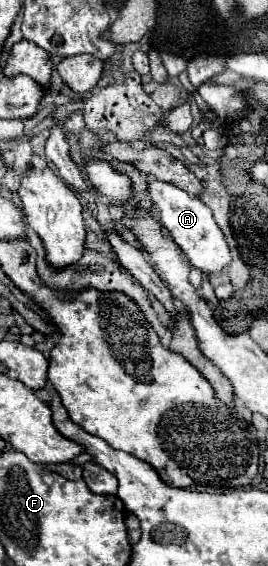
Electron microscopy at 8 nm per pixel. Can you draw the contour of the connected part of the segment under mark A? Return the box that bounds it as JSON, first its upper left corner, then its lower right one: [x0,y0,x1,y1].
[148,180,232,276]

